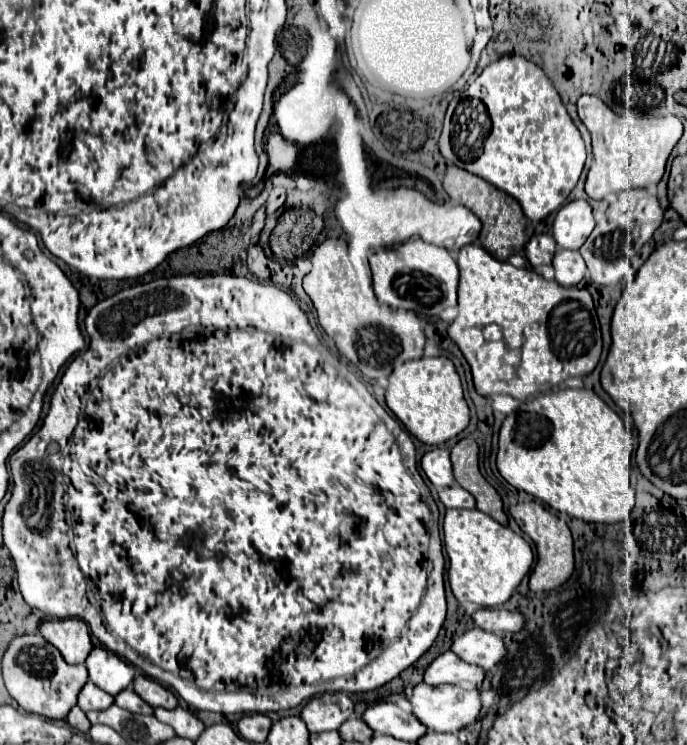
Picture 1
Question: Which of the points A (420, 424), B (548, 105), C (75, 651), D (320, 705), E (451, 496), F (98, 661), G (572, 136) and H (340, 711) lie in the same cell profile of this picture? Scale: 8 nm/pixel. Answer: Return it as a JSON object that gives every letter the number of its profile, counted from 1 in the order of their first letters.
{"A":1,"B":2,"C":3,"D":4,"E":5,"F":6,"G":2,"H":4}

